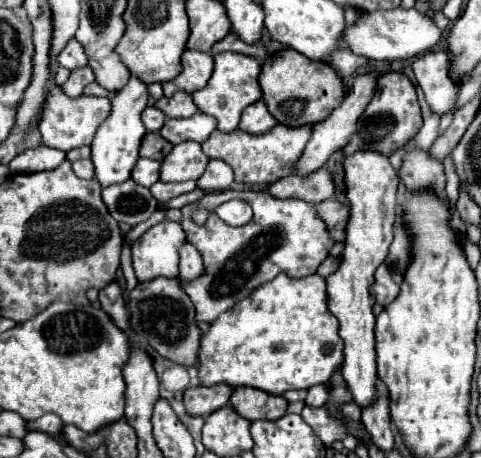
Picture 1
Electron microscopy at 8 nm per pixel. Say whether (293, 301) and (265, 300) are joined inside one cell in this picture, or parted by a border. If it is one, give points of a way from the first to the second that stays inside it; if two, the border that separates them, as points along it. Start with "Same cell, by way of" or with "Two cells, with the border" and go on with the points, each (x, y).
Same cell, by way of (279, 299)

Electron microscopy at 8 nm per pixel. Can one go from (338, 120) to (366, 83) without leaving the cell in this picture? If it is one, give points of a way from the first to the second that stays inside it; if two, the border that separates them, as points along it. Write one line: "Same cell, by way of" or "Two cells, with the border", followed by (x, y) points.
Same cell, by way of (357, 104)

